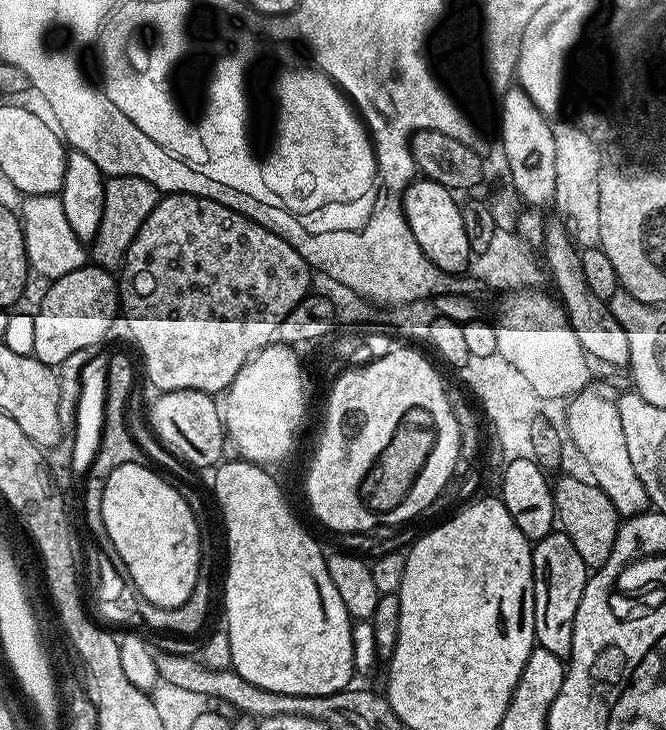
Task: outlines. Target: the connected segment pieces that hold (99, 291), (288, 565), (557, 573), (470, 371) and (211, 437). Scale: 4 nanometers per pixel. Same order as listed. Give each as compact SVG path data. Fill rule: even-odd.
M85 266L74 270L70 274L66 274L62 278L51 281L47 287L48 293L45 294L44 301L40 304L40 312L37 311L34 315L34 350L32 351L32 355L35 356L37 360L41 360L44 364L58 366L64 360L72 360L77 354L87 353L89 351L87 348L94 347L95 344L107 334L108 327L112 324L112 304L114 308L114 293L117 291L118 284L111 271L97 266Z
M239 458L221 463L215 472L216 477L212 480L212 488L216 491L216 500L220 503L221 514L224 515L224 528L228 531L228 577L224 580L224 616L228 619L226 656L227 659L232 659L231 671L237 676L246 678L246 682L254 682L254 686L262 686L278 694L329 696L335 692L345 691L353 683L351 680L354 680L352 666L352 625L354 621L349 616L346 606L342 606L342 598L330 578L326 552L316 545L315 538L296 521L295 514L288 509L288 504L284 501L284 496L280 493L275 478L268 473L271 471L267 467Z
M553 530L541 540L535 541L532 550L532 573L534 574L534 630L536 631L536 644L541 648L550 650L555 656L568 658L572 655L572 643L574 642L574 614L578 614L578 602L582 602L582 590L586 590L586 582L590 575L590 570L586 566L586 562L582 562L582 557L578 555L578 549L574 546L574 542L570 542L570 538L562 530Z
M494 355L486 358L469 356L466 366L459 369L458 376L468 383L467 391L472 391L480 399L497 438L504 440L506 447L512 448L513 457L523 457L529 447L530 421L538 412L537 396L533 386L526 382L525 375L502 356Z
M174 390L153 395L148 408L148 424L152 432L177 456L196 468L208 468L221 463L222 442L226 437L222 408L211 395L198 390Z

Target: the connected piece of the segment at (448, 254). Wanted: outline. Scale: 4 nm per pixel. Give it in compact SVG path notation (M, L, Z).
M416 178L404 188L402 192L402 207L404 218L409 224L409 230L414 234L422 254L426 254L429 262L440 269L444 274L457 274L468 264L468 259L473 255L470 245L466 242L466 233L462 224L461 205L457 202L454 192L447 189L446 186L439 185L438 182L427 180L425 178Z

